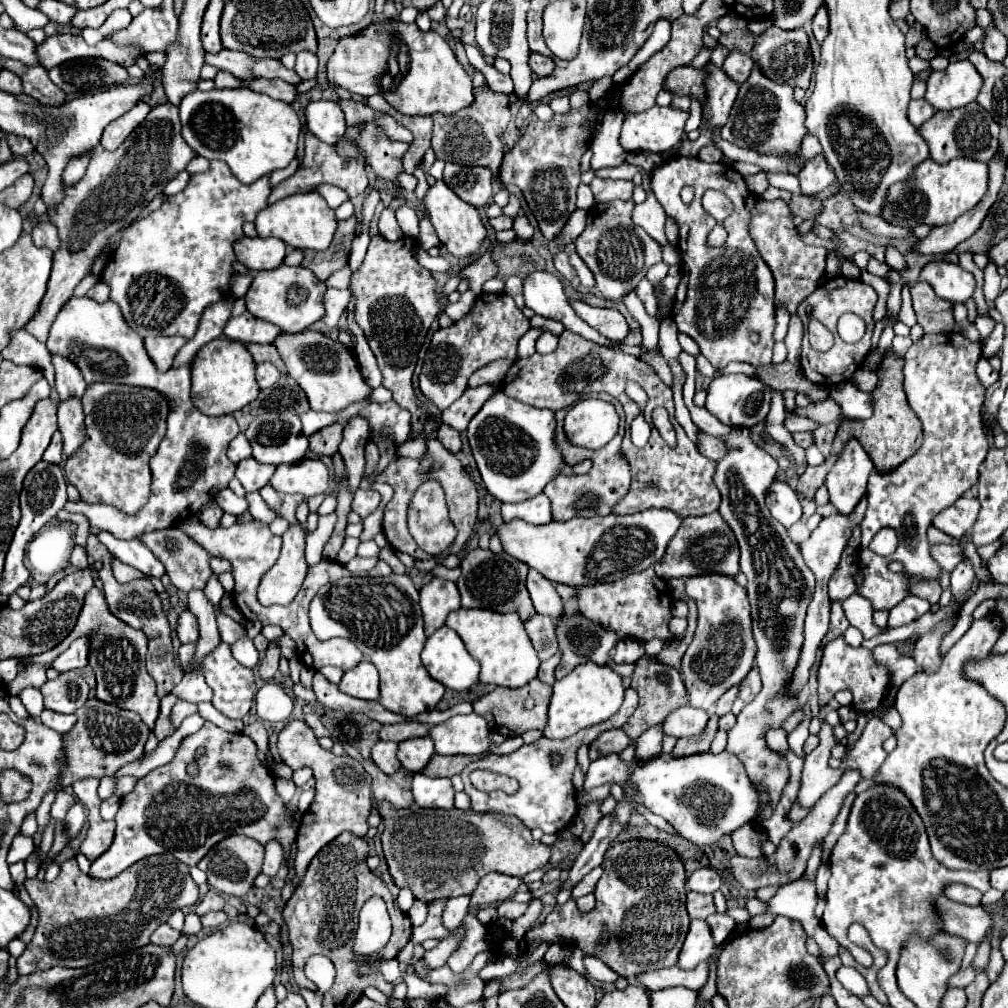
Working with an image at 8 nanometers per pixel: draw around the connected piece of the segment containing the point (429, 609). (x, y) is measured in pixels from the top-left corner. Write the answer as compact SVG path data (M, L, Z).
M431 579L421 589L421 609L425 619L425 635L431 635L445 625L451 611L461 607L461 597L457 585L445 579Z

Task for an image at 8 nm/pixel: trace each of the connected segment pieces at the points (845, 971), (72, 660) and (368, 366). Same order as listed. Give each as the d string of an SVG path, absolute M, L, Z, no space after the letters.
M839 967L837 971L837 979L841 981L841 985L851 991L853 995L857 997L865 997L869 995L869 989L867 989L867 981L863 979L863 975L859 971L855 971L853 967Z
M79 637L77 641L71 643L71 647L61 653L49 667L55 669L57 673L67 673L71 669L81 669L87 665L89 657L89 641L85 637Z
M349 303L347 313L349 313L349 329L353 331L353 335L357 339L355 341L355 357L357 357L359 369L363 373L363 379L369 383L369 387L375 389L375 387L381 385L381 371L377 367L377 361L375 361L373 351L367 345L367 339L363 337L363 331L353 323L353 303Z

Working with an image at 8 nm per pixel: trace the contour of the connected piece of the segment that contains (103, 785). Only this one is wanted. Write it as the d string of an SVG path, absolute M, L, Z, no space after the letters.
M105 777L105 779L101 779L101 783L99 783L99 797L101 797L101 799L111 797L111 795L115 793L115 785L117 785L117 779L115 779L115 777Z

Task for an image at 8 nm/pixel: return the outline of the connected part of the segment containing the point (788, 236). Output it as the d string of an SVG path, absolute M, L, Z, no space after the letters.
M761 195L755 197L757 203L751 211L749 235L775 277L775 305L783 307L789 315L795 315L799 303L817 289L817 281L825 273L827 249L809 247L807 243L803 243L797 227L793 225L793 213L785 201L765 201Z

